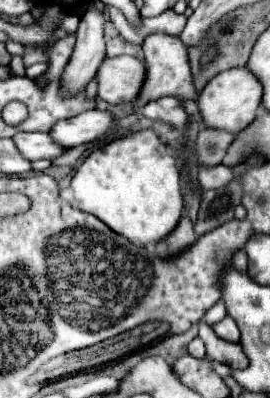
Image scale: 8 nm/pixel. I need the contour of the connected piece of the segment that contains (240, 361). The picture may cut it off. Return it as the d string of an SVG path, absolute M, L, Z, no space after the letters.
M200 321L200 339L204 341L206 345L206 357L218 361L218 363L224 363L232 369L246 369L246 365L250 365L248 357L242 353L242 345L240 343L228 343L228 341L222 341L220 337L216 337L216 333L204 323Z

